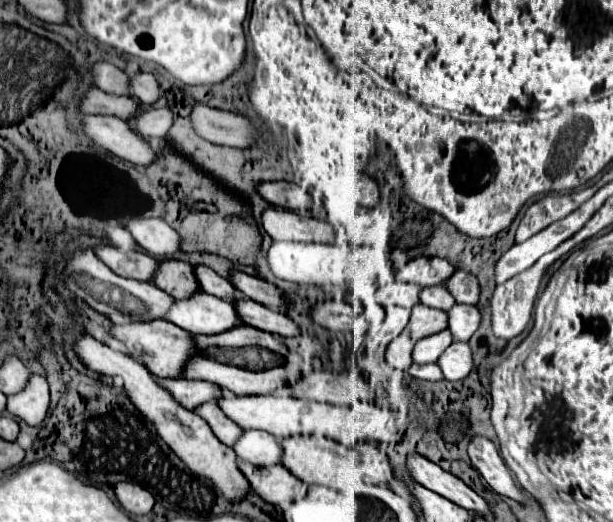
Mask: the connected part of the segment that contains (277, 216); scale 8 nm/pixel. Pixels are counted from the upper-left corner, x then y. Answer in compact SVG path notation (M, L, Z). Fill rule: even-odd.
M266 209L262 215L262 225L274 241L308 241L308 243L336 241L336 237L332 237L334 227L330 223L312 217L300 217L286 209Z

